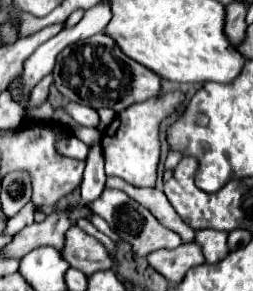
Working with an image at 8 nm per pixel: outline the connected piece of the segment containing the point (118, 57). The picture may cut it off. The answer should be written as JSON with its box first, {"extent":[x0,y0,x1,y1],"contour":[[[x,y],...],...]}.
{"extent":[52,33,160,113],"contour":[[[104,33],[68,45],[58,55],[52,77],[56,89],[64,95],[64,99],[88,105],[92,109],[108,107],[116,113],[160,93],[160,77],[136,63],[134,59],[130,59],[128,55],[124,55],[120,47]]]}

